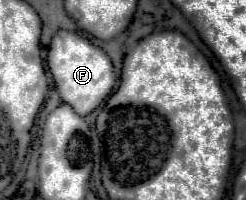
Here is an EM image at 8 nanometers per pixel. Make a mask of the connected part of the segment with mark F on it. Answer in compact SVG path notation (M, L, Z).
M64 29L54 33L50 47L48 47L46 63L54 77L60 99L64 103L68 103L82 117L92 113L106 97L110 97L110 93L114 89L116 77L114 77L114 67L112 67L110 57L100 47L92 45L80 33L64 31Z

